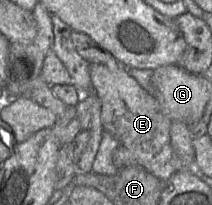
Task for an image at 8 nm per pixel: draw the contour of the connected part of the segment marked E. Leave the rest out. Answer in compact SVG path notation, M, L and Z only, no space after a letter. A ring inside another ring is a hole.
M90 64L91 89L102 104L102 124L121 145L135 157L137 164L151 172L162 183L182 169L182 162L170 142L172 121L162 112L153 94L147 92L131 77L127 68L110 69L105 64Z

